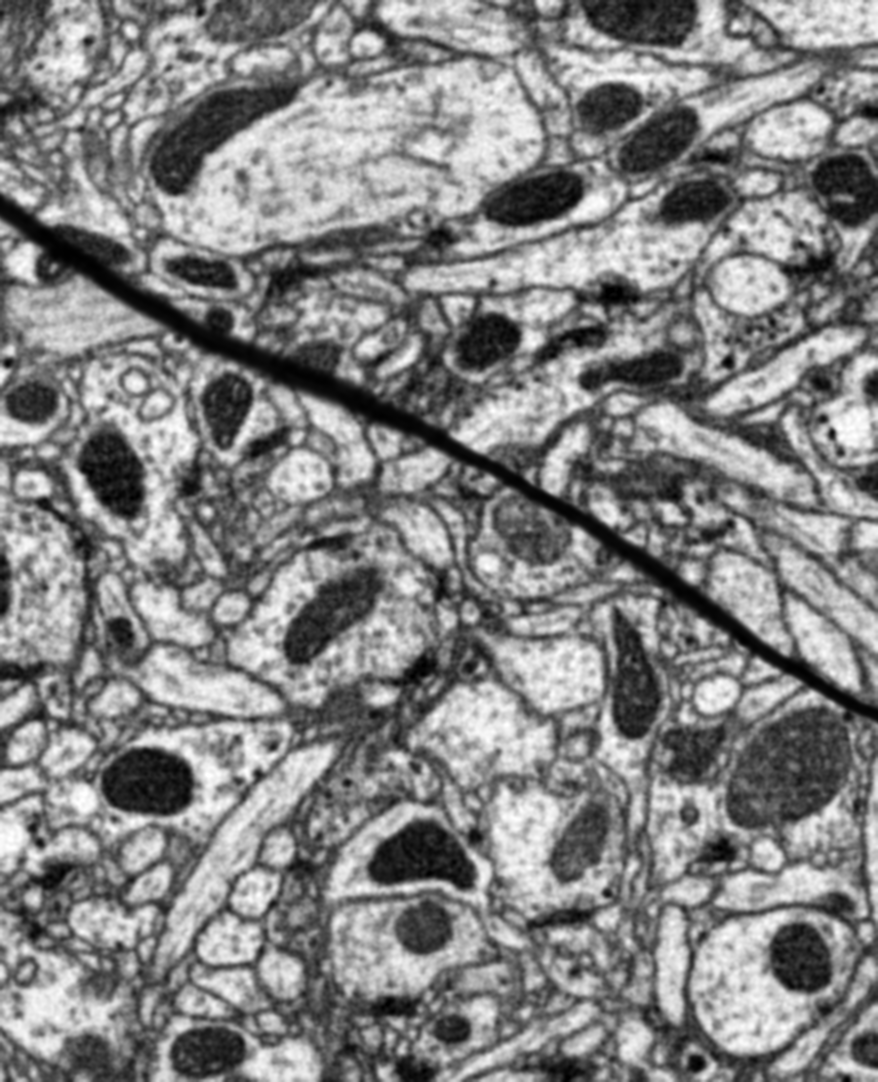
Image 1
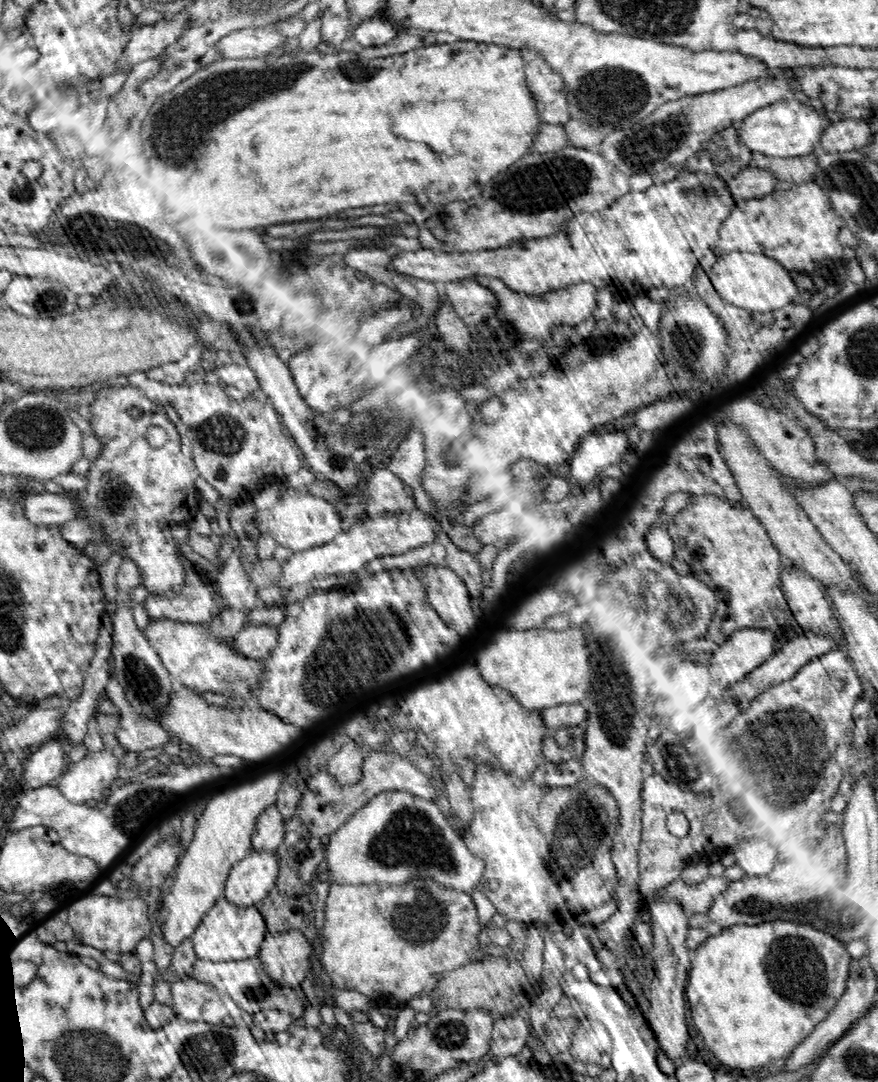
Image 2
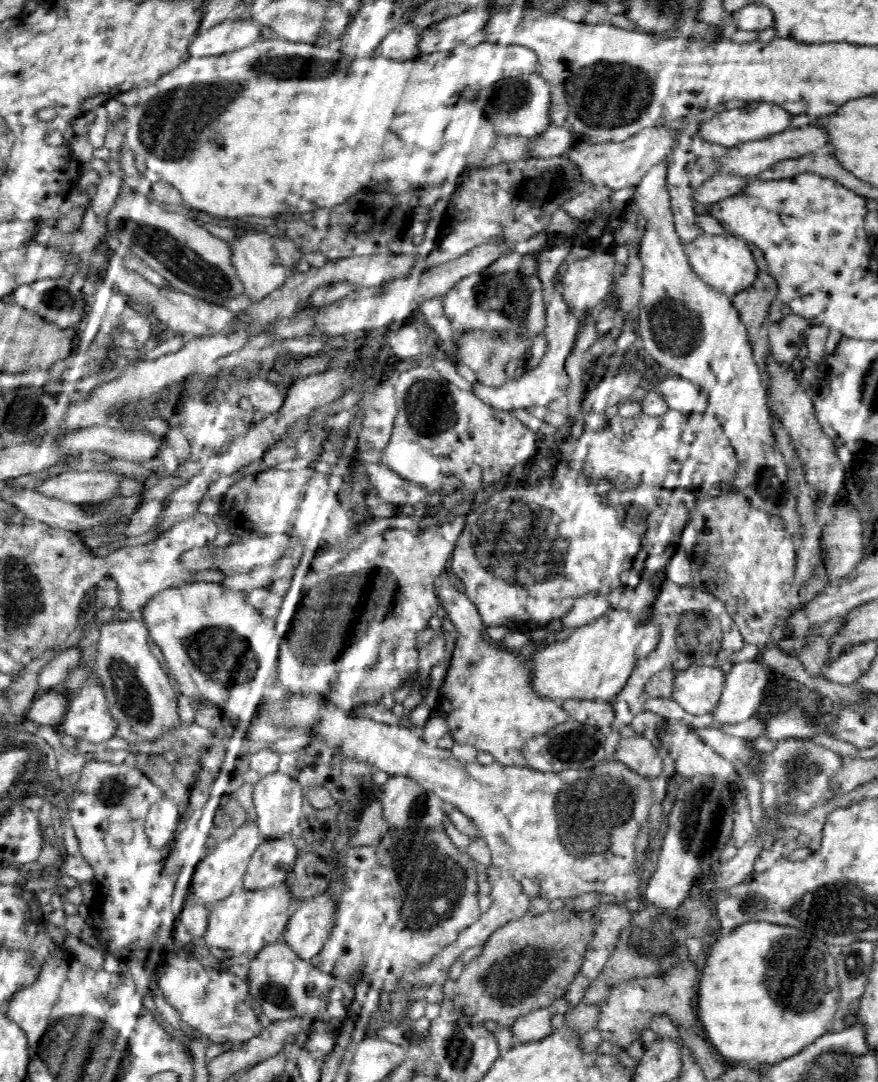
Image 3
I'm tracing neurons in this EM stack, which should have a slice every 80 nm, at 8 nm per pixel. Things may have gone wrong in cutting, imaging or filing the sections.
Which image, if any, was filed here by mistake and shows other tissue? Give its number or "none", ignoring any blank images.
none

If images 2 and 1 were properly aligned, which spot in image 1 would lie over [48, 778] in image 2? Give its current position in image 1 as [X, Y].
[34, 748]

